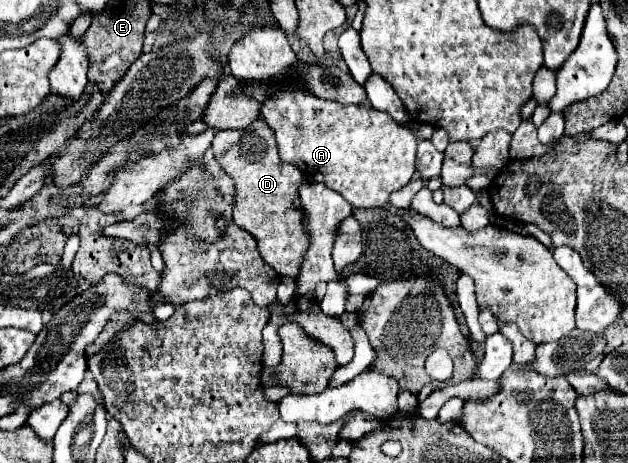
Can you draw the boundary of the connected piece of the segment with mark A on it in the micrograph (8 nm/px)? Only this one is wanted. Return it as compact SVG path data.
M292 85L280 87L282 89L262 105L262 117L276 133L282 161L298 165L308 179L322 181L330 189L336 189L354 207L380 207L390 193L404 187L412 179L416 171L416 137L408 127L392 121L388 113L380 113L368 105L340 105L318 99L308 91L296 87L292 89Z

